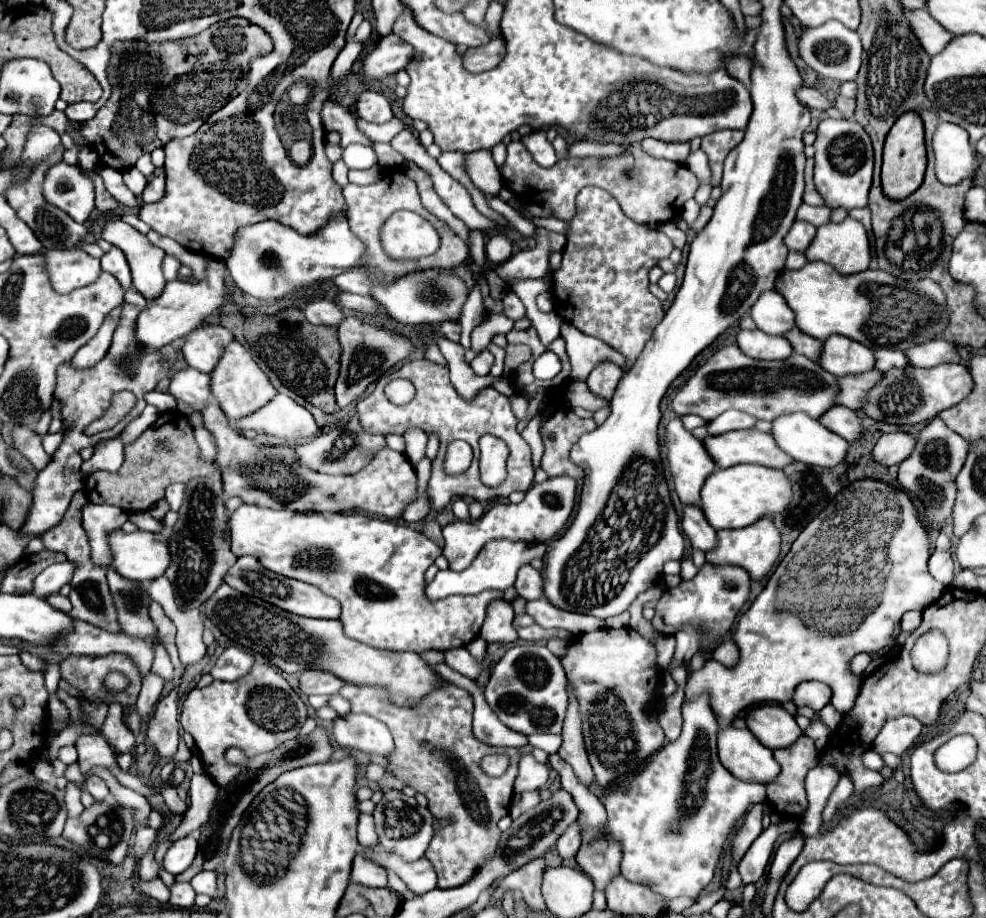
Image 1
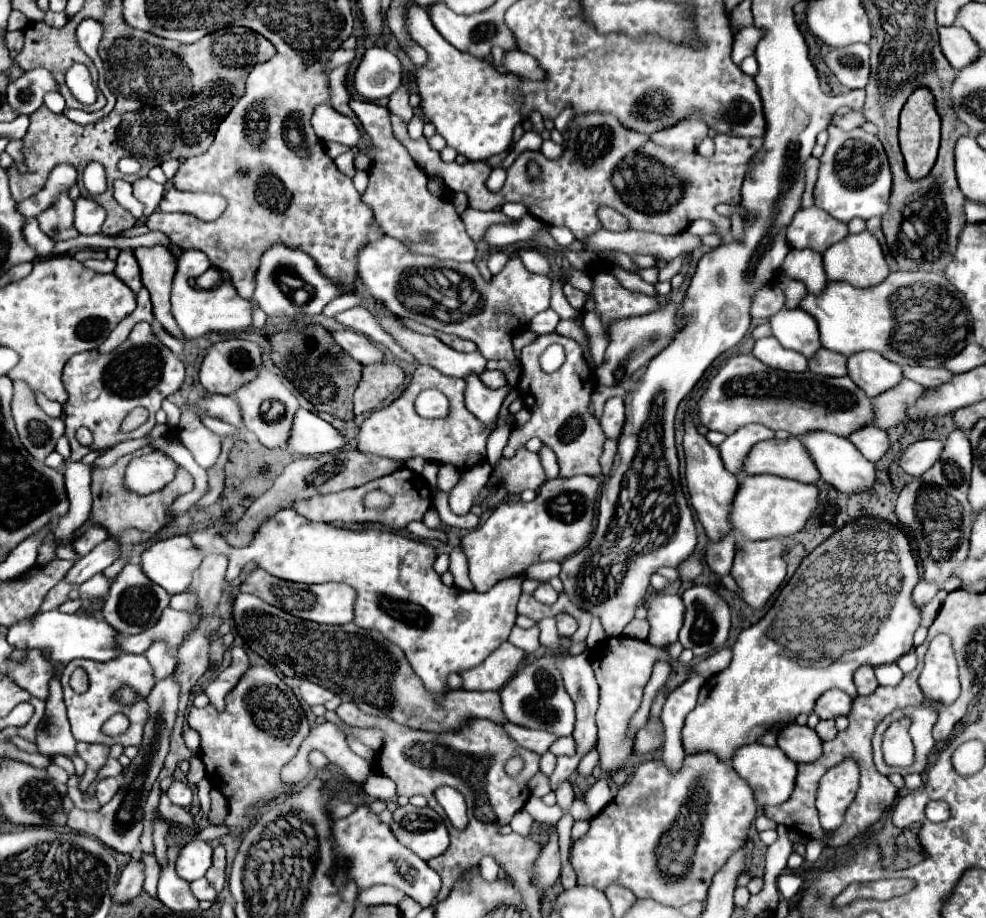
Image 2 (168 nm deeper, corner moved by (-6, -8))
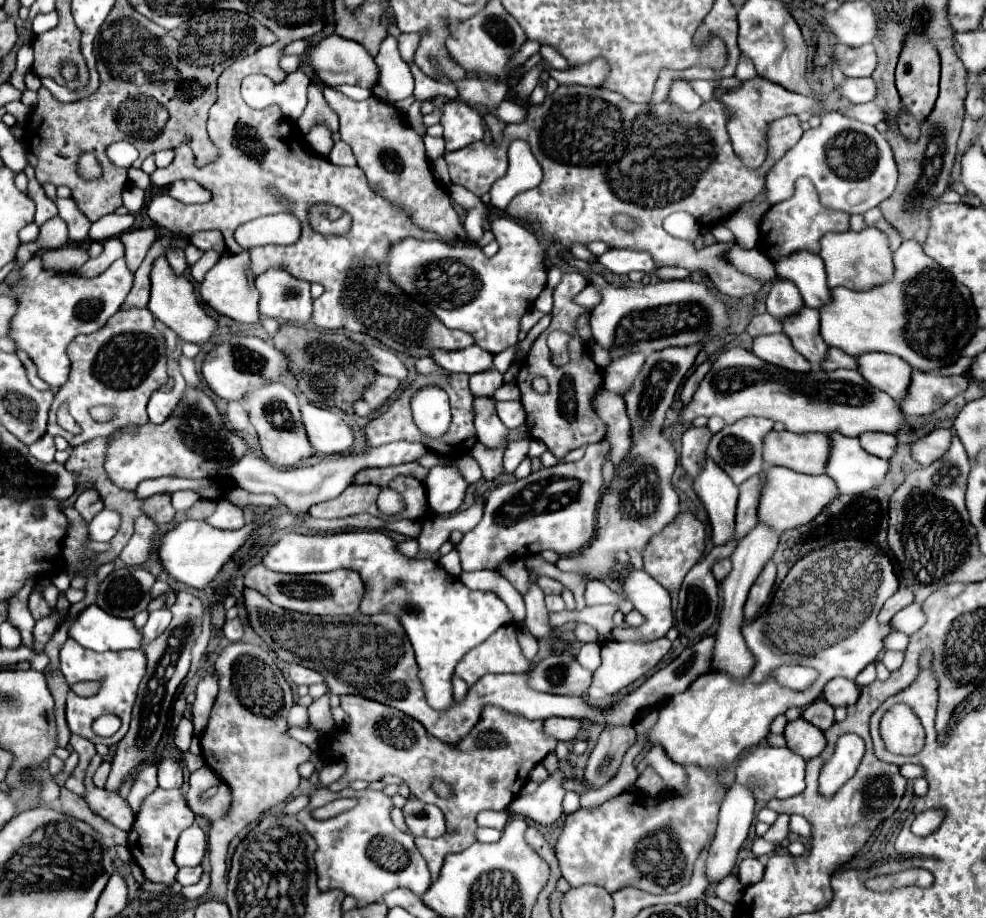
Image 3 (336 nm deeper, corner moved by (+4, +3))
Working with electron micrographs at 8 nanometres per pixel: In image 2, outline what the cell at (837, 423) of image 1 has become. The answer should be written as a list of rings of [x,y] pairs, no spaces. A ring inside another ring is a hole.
[[[870,425],[870,427],[864,427],[862,431],[856,431],[854,435],[848,437],[856,447],[858,451],[870,459],[870,461],[878,461],[886,455],[886,451],[890,449],[890,439],[888,439],[888,433]]]

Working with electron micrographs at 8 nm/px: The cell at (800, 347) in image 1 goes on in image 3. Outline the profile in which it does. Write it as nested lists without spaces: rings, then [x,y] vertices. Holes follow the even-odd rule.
[[[828,348],[828,356],[822,364],[824,370],[838,370],[838,368],[856,368],[856,358],[848,356],[840,348]]]

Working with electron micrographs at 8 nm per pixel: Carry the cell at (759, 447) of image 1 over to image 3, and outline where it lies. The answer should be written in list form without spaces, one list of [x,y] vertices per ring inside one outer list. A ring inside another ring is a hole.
[[[772,430],[764,436],[764,462],[796,470],[800,474],[824,474],[830,440],[824,434],[792,434]]]

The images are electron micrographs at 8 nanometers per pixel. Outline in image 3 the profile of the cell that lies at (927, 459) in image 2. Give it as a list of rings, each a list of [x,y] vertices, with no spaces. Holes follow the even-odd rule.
[[[942,428],[932,430],[924,438],[918,438],[916,442],[912,442],[912,458],[922,466],[932,464],[948,450],[950,438],[952,438],[950,430],[942,430]]]

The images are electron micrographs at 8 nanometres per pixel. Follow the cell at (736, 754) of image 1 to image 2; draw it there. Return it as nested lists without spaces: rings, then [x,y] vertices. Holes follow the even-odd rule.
[[[752,743],[746,747],[740,747],[732,759],[734,771],[748,781],[750,789],[754,791],[754,799],[758,807],[768,807],[768,805],[782,805],[790,799],[794,785],[796,785],[796,773],[798,773],[798,763],[788,759],[782,749],[778,747],[766,747],[760,743]]]

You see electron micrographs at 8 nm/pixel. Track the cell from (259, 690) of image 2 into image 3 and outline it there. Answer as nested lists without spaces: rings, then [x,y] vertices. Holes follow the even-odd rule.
[[[244,642],[228,644],[216,660],[216,674],[220,692],[200,736],[200,746],[206,766],[230,788],[232,804],[228,814],[212,824],[208,836],[212,892],[226,882],[226,852],[230,840],[248,824],[256,822],[264,810],[280,804],[298,788],[298,766],[312,754],[308,746],[286,734],[288,712],[294,706],[292,690],[268,648]]]

